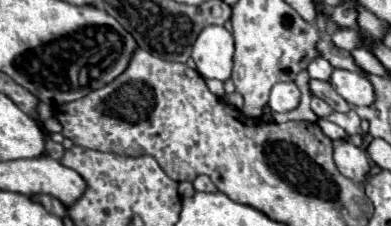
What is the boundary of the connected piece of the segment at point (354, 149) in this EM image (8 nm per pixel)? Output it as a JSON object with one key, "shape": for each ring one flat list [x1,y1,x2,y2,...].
{"shape":[[342,138,334,140,332,148,334,148,334,162,340,174,358,184,364,184,368,180,368,170,370,170,370,160,366,152]]}

